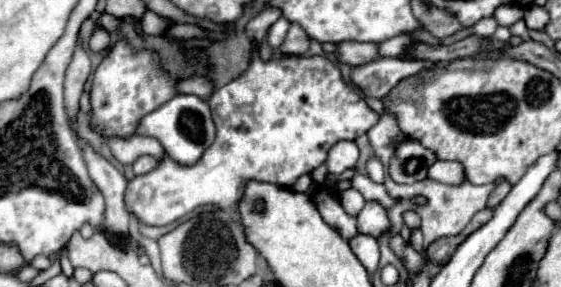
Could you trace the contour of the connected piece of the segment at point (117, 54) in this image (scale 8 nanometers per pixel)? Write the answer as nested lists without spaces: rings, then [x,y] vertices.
[[[125,41],[115,43],[109,53],[105,55],[103,63],[97,67],[93,75],[91,85],[91,107],[93,107],[93,119],[91,127],[99,131],[101,135],[133,135],[133,125],[137,125],[137,117],[143,117],[145,113],[157,109],[157,105],[163,105],[169,101],[169,97],[177,93],[193,93],[201,99],[209,99],[213,87],[203,77],[191,77],[187,81],[181,81],[175,85],[159,65],[159,59],[151,51],[139,51],[133,53],[131,47]]]

